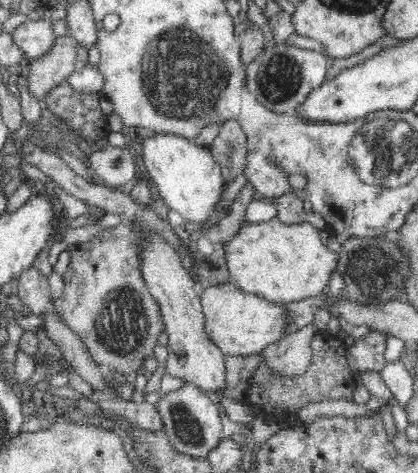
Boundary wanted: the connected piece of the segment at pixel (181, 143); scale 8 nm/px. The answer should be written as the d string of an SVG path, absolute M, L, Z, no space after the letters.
M155 134L141 140L141 152L147 174L168 208L179 212L187 221L206 227L226 188L221 178L221 167L211 151L195 146L194 140L187 140L183 135Z

